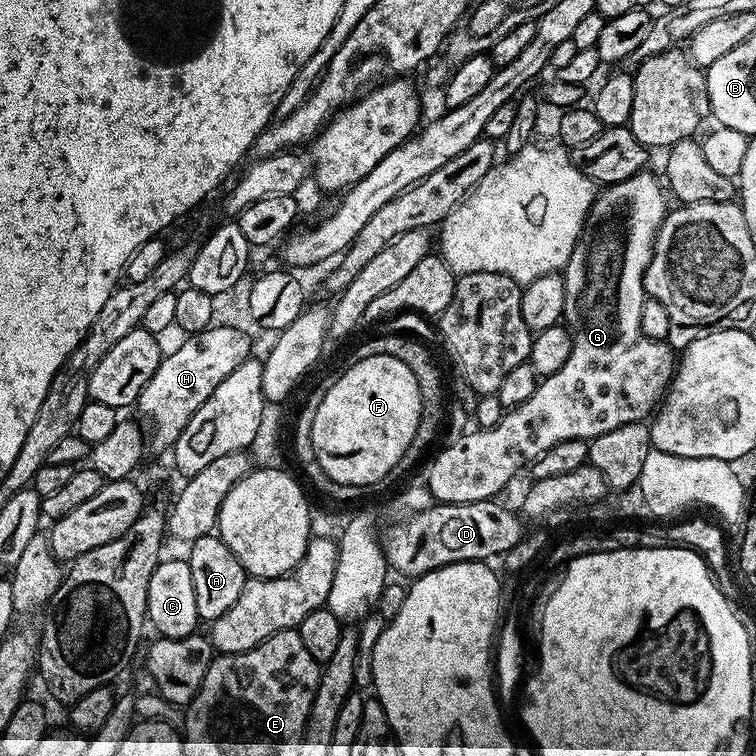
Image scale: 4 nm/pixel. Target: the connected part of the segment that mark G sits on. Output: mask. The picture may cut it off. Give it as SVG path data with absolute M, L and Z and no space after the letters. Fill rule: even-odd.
M645 170L639 172L634 178L626 178L626 182L618 182L617 184L609 184L597 195L592 201L592 208L588 211L588 218L584 225L584 231L580 233L578 242L574 246L574 250L570 254L568 263L562 269L564 285L566 286L566 306L564 307L563 323L569 332L572 333L572 349L570 350L570 358L566 358L566 366L562 366L562 370L558 370L554 374L543 377L537 383L534 394L530 394L530 398L526 398L526 402L522 406L505 411L501 420L493 428L480 428L465 431L464 435L457 436L448 444L436 457L432 460L432 465L428 468L428 481L426 487L432 495L433 501L441 504L461 504L462 502L478 502L479 500L490 500L499 497L499 492L511 482L516 476L516 471L520 467L531 465L542 454L546 454L546 450L550 450L550 446L554 446L558 442L566 442L567 440L586 440L592 441L602 434L606 434L606 430L614 430L618 426L626 426L626 422L638 422L639 420L647 421L650 414L655 413L658 405L663 401L664 393L668 391L668 385L672 382L672 377L676 371L678 363L677 353L671 344L662 340L652 340L642 330L642 306L646 299L644 290L644 275L646 274L646 266L652 257L652 247L656 241L656 235L660 229L660 224L666 215L666 207L664 208L665 189L651 176L651 171Z

